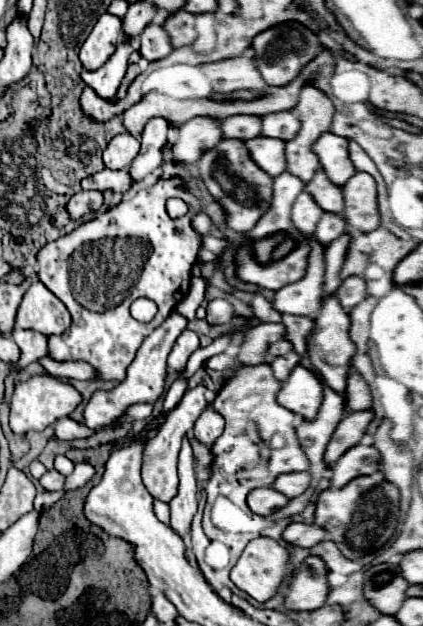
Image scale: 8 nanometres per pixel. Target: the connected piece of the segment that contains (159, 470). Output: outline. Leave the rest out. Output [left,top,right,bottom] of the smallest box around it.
[142,385,206,503]

